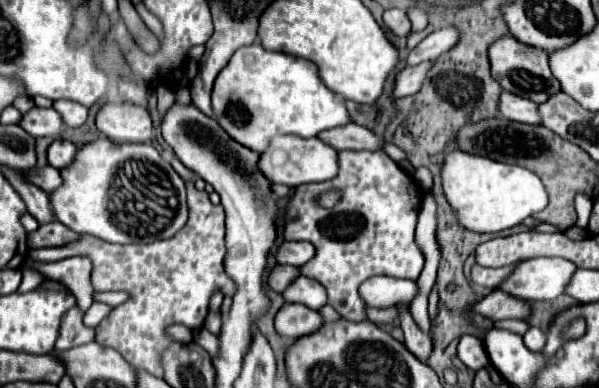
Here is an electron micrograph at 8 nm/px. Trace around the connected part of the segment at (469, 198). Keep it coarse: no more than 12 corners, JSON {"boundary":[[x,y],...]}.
{"boundary":[[468,154],[442,180],[460,222],[508,230],[548,206],[534,172]]}

